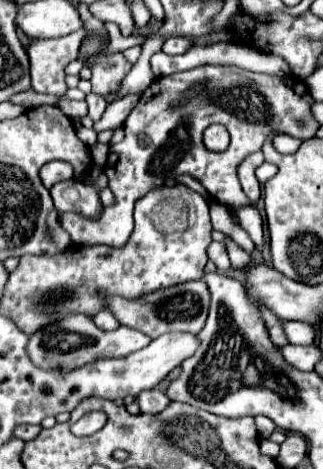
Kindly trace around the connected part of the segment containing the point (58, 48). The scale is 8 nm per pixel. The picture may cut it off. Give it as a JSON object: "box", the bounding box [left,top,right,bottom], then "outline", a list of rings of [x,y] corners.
{"box":[25,29,87,95],"outline":[[[85,29],[57,39],[31,39],[25,51],[31,63],[31,87],[37,93],[63,95],[67,91],[63,69],[77,59],[83,37],[87,37]]]}

